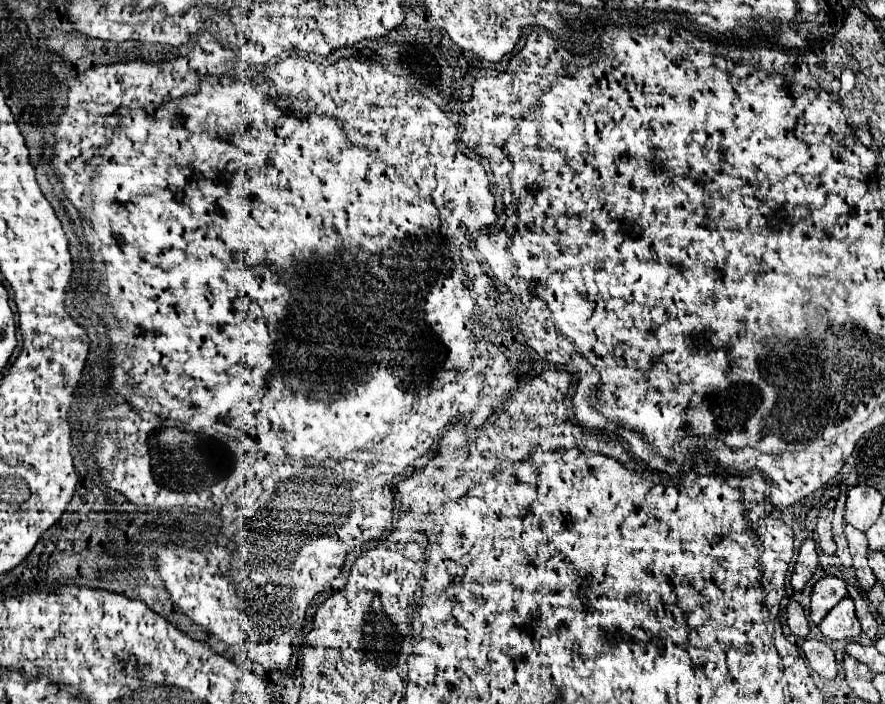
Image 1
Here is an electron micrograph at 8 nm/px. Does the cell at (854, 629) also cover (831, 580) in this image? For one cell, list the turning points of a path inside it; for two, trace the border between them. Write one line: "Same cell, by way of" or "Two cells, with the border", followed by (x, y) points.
Two cells, with the border (818, 625), (842, 599), (849, 596)

